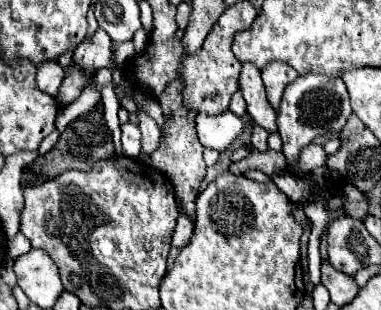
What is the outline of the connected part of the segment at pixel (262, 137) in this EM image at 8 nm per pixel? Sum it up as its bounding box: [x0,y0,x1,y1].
[251,124,269,152]

